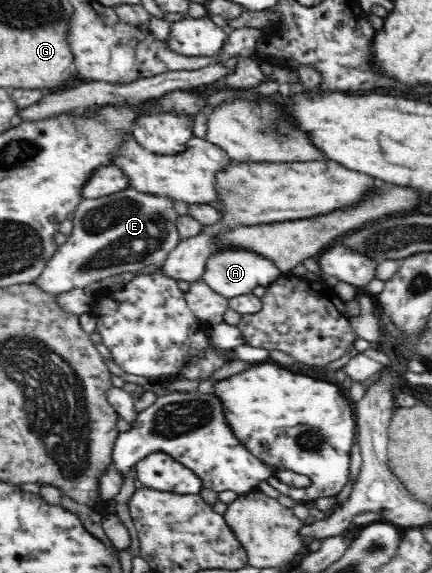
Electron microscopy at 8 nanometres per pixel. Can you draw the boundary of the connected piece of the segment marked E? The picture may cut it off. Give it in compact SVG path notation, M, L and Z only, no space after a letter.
M135 189L120 191L117 195L108 195L100 199L83 199L78 203L72 219L74 226L67 241L57 247L50 261L46 263L44 271L30 284L34 284L38 291L57 297L60 293L72 289L86 289L90 284L102 281L113 275L125 272L136 272L146 265L162 264L167 255L177 247L182 238L178 234L173 203L167 199L157 199L151 195L143 195Z

